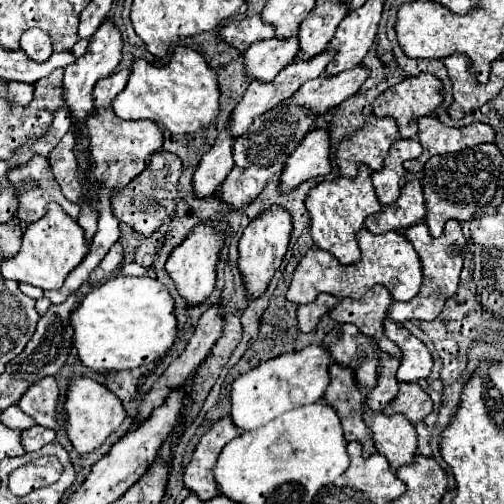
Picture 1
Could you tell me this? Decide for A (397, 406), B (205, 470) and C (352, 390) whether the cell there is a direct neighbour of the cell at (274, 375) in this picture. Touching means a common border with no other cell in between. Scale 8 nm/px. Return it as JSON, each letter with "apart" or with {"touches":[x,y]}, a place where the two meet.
{"A":"apart","B":{"touches":[234,423]},"C":{"touches":[329,380]}}

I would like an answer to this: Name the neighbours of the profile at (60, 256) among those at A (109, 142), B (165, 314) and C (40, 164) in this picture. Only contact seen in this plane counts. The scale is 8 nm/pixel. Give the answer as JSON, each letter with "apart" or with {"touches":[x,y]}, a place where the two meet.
{"A":{"touches":[69,272]},"B":"apart","C":{"touches":[45,212]}}

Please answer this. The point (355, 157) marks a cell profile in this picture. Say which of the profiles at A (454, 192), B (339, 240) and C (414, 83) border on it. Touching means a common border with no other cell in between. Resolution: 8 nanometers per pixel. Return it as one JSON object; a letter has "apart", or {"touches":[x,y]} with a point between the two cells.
{"A":"apart","B":{"touches":[357,170]},"C":{"touches":[392,118]}}

